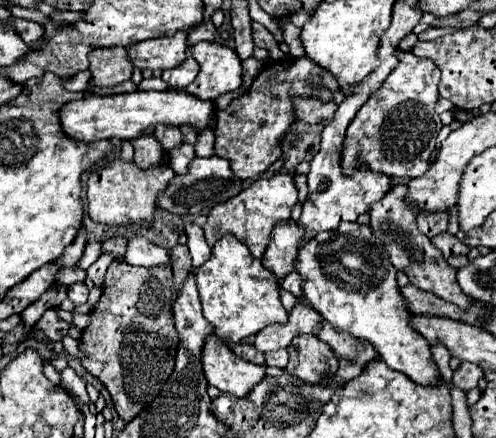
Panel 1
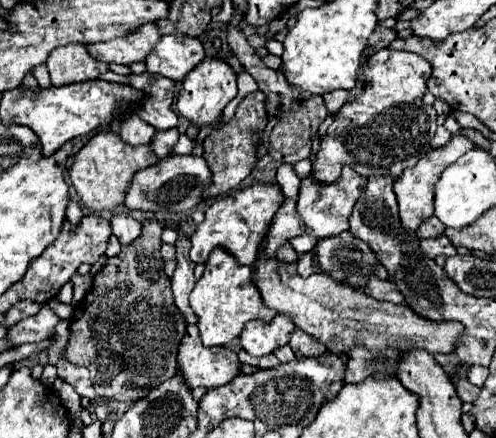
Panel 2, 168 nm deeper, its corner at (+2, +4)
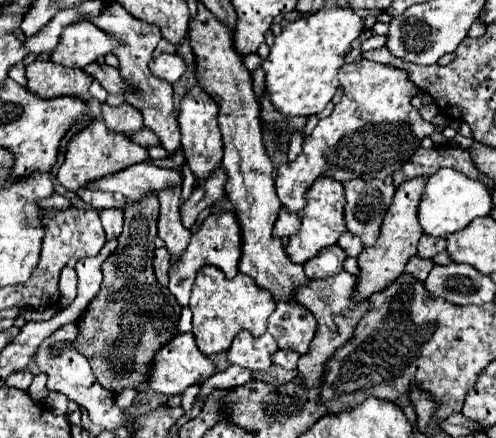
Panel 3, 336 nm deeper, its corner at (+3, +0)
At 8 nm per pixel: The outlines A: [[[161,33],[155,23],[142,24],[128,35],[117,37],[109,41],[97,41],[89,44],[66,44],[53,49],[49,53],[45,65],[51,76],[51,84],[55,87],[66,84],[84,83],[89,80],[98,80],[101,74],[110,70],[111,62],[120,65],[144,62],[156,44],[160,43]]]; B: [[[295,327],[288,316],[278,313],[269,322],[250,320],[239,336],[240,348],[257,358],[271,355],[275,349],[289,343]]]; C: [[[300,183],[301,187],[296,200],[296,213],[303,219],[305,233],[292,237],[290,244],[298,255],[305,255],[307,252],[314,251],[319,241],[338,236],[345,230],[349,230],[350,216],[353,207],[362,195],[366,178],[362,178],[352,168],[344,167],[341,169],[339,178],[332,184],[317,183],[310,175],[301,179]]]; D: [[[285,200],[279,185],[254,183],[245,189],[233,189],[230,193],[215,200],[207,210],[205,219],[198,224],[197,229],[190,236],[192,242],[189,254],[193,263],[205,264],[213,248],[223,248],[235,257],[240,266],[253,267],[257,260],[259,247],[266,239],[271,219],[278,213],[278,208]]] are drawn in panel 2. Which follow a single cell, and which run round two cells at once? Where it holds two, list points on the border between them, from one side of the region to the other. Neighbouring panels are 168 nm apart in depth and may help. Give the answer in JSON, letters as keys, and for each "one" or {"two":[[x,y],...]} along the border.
{"A":{"two":[[86,44],[87,52],[107,65]]},"B":"one","C":"one","D":"one"}

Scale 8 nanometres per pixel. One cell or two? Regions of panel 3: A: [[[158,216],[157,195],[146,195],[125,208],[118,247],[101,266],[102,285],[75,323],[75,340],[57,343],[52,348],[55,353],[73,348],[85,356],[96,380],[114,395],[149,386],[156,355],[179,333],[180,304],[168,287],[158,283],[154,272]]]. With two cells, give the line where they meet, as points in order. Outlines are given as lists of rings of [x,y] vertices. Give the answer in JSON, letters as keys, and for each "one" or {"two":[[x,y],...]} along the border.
{"A":"one"}

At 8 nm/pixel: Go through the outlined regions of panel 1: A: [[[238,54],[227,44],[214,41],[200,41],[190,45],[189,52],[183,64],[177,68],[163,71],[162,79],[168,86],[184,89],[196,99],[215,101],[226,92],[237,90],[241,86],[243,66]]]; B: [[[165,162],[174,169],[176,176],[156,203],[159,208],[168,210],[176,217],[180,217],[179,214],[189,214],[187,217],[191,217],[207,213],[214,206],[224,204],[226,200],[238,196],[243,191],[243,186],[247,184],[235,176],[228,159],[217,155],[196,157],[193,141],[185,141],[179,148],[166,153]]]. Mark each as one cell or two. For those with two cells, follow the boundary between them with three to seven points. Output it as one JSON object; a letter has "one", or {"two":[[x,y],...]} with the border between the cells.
{"A":{"two":[[189,52],[198,64],[199,69],[194,79],[184,89]]},"B":{"two":[[196,157],[189,164],[186,172],[176,175]]}}

